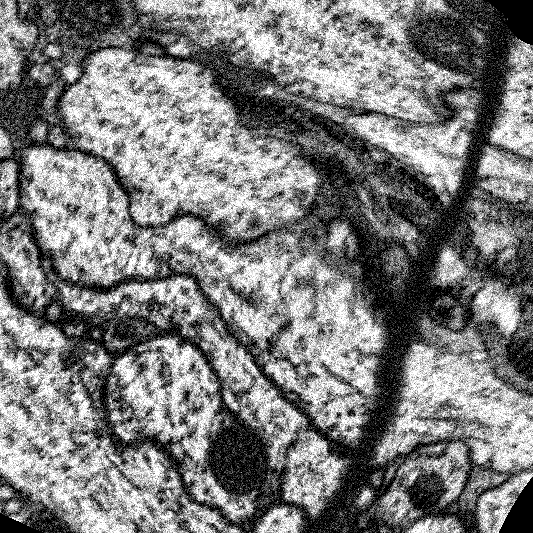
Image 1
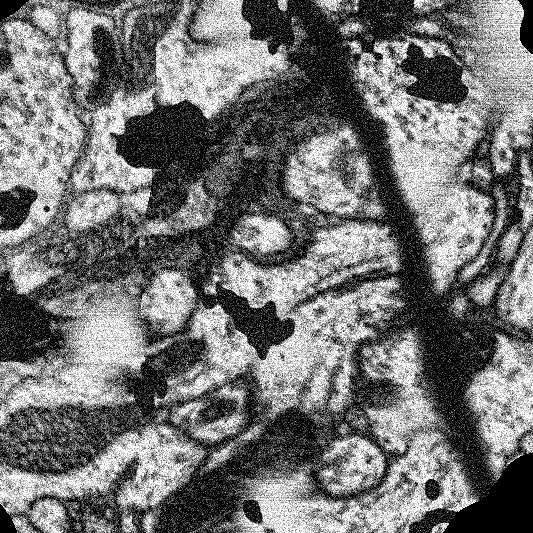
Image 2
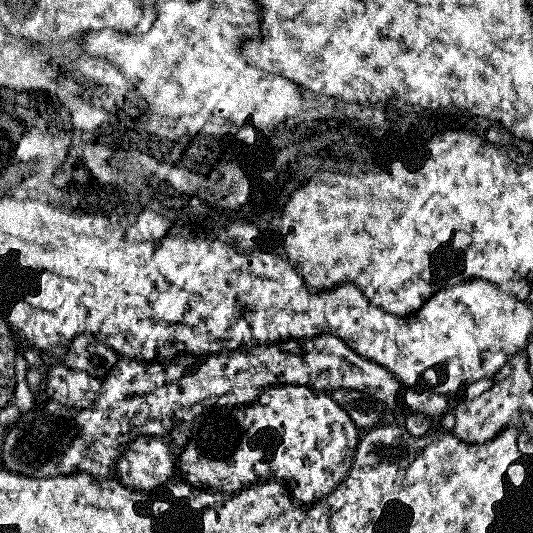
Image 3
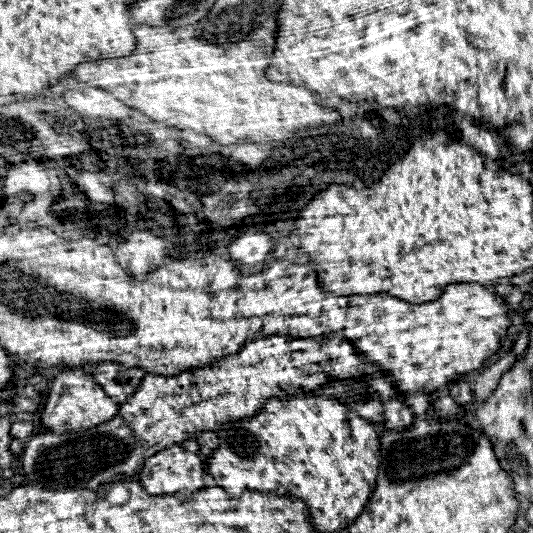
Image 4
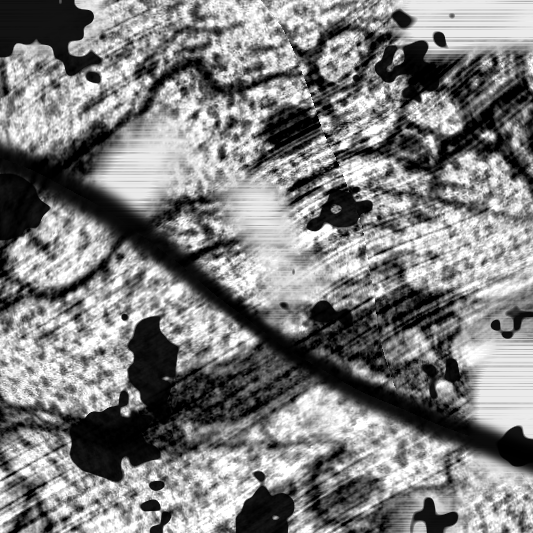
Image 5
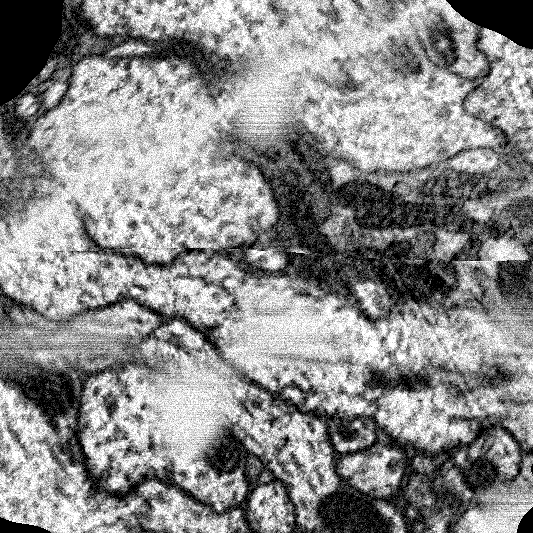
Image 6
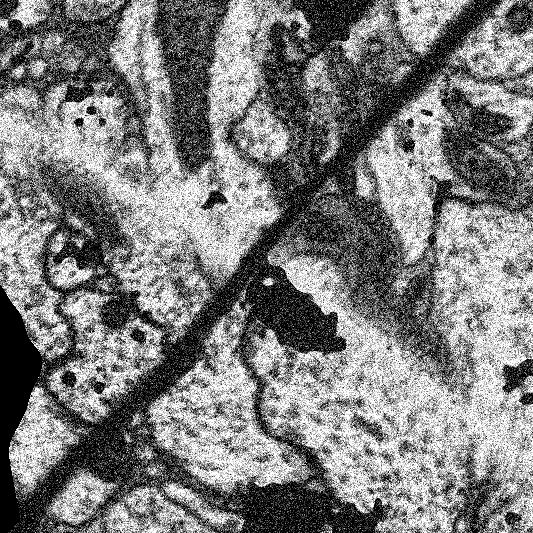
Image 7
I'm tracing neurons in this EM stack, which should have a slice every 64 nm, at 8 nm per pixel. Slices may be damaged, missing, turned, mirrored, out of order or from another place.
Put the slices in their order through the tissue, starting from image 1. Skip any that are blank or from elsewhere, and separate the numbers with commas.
1, 3, 5, 6, 4, 7, 2

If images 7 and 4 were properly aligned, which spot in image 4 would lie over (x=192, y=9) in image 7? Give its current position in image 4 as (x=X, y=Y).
(x=20, y=292)

